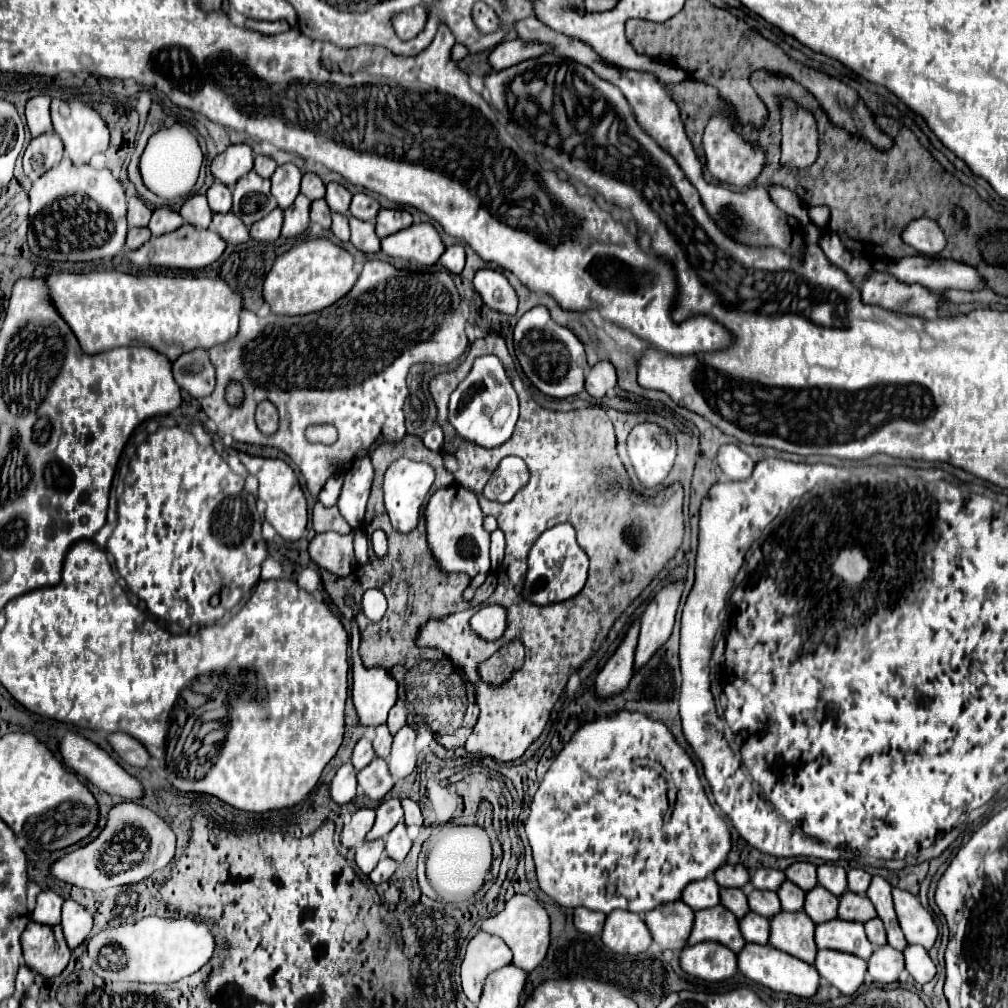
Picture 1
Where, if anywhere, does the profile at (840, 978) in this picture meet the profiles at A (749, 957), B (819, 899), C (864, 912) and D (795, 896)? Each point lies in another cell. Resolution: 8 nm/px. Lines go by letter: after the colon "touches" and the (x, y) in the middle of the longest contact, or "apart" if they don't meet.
A: touches (817, 970)
B: apart
C: apart
D: apart

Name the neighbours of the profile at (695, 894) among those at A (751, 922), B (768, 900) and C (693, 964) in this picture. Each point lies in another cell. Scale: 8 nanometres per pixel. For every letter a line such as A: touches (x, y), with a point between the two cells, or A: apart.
A: apart
B: apart
C: apart

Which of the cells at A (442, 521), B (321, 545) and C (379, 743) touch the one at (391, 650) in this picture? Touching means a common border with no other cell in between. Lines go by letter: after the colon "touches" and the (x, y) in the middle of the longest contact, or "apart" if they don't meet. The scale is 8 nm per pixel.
A: touches (436, 562)
B: touches (350, 571)
C: apart

